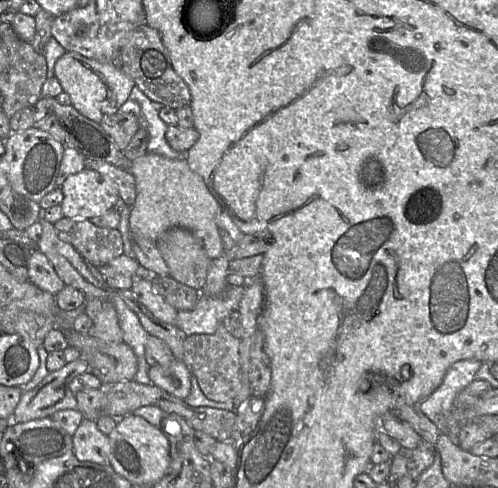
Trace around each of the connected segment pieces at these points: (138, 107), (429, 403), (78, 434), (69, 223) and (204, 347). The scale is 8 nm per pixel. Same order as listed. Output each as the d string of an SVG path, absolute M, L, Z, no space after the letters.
M134 85L127 100L121 105L119 110L136 115L139 126L148 131L148 153L156 153L172 159L185 159L187 152L174 150L165 138L168 124L159 116L163 106L163 104L150 99L139 87Z
M467 359L454 363L447 370L442 383L426 399L418 404L421 412L439 427L440 432L446 432L446 413L452 409L457 395L474 380L474 376L482 363L475 359Z
M84 418L73 436L73 452L80 461L110 465L109 439L97 426L96 421Z
M63 217L53 224L58 237L71 244L93 265L100 266L124 254L120 231L94 225L89 219Z
M221 323L213 334L193 334L186 338L184 342L184 356L182 361L185 363L191 374L194 375L205 396L216 402L226 402L234 400L241 389L240 380L240 339L234 337Z

